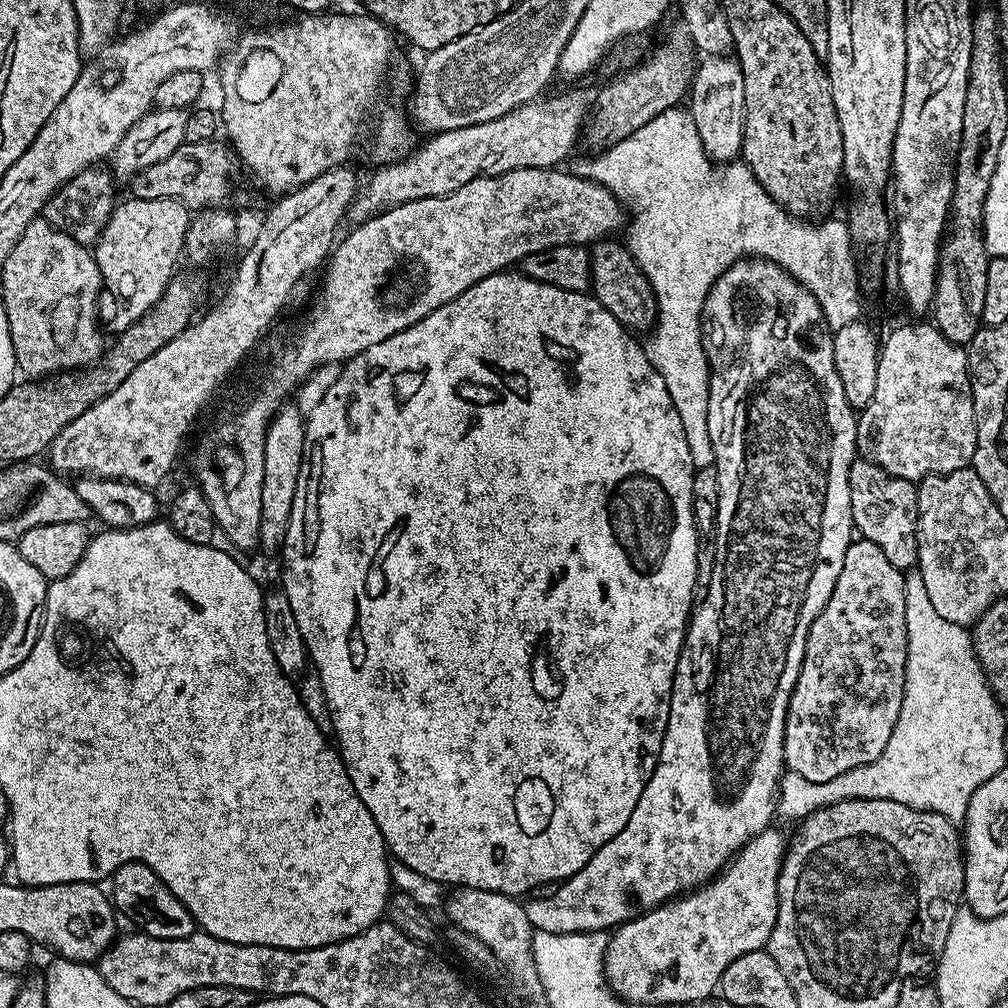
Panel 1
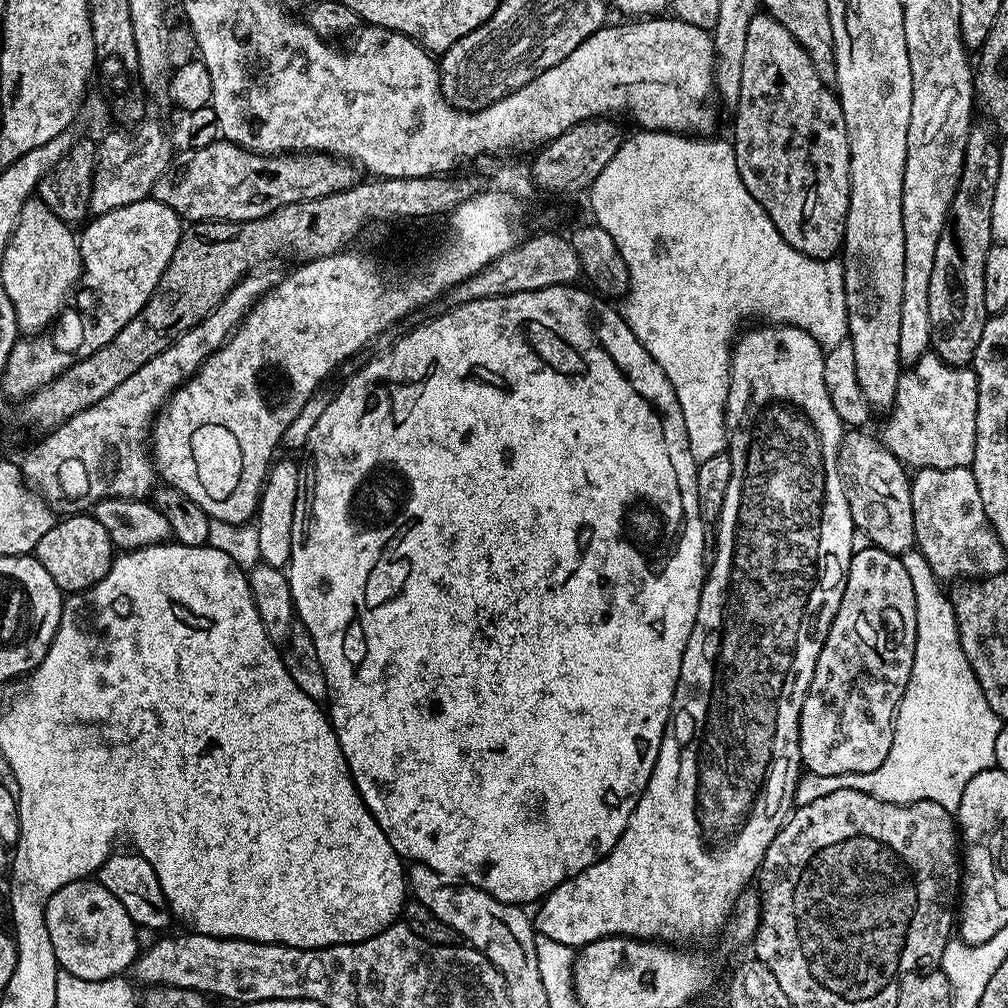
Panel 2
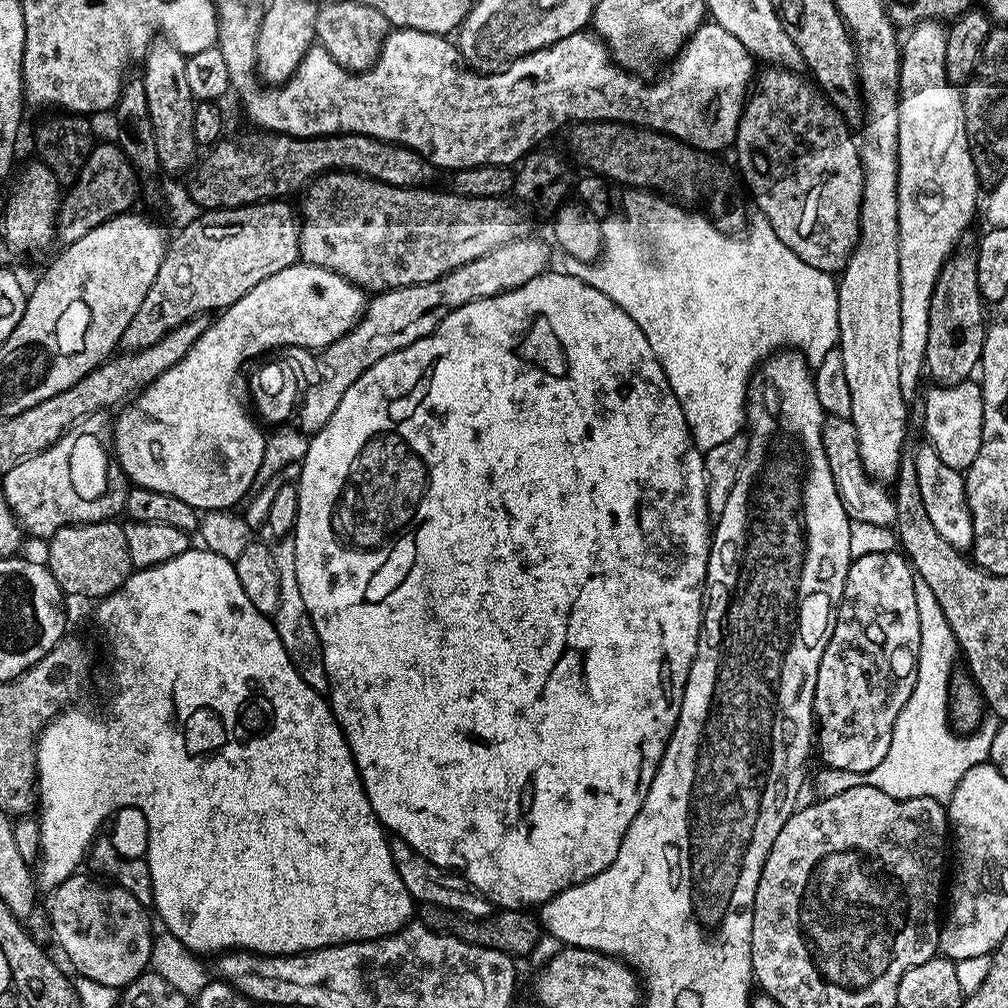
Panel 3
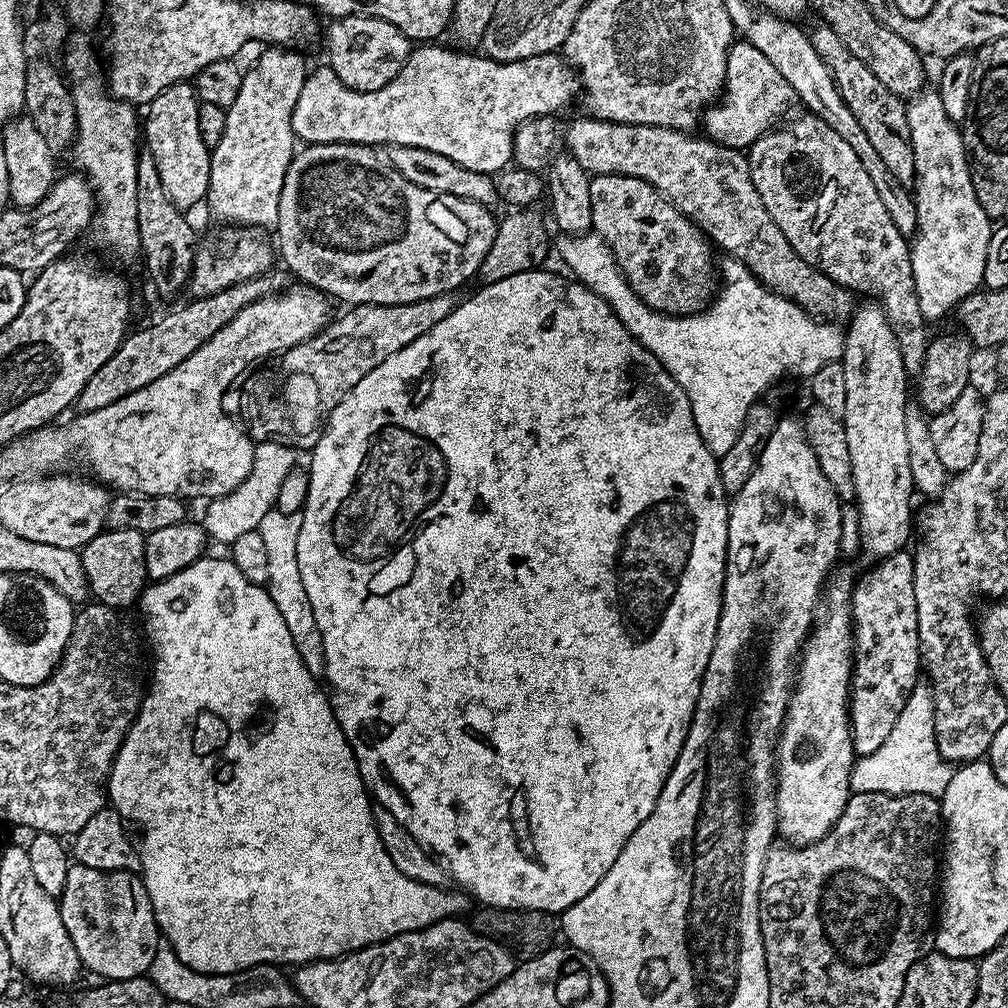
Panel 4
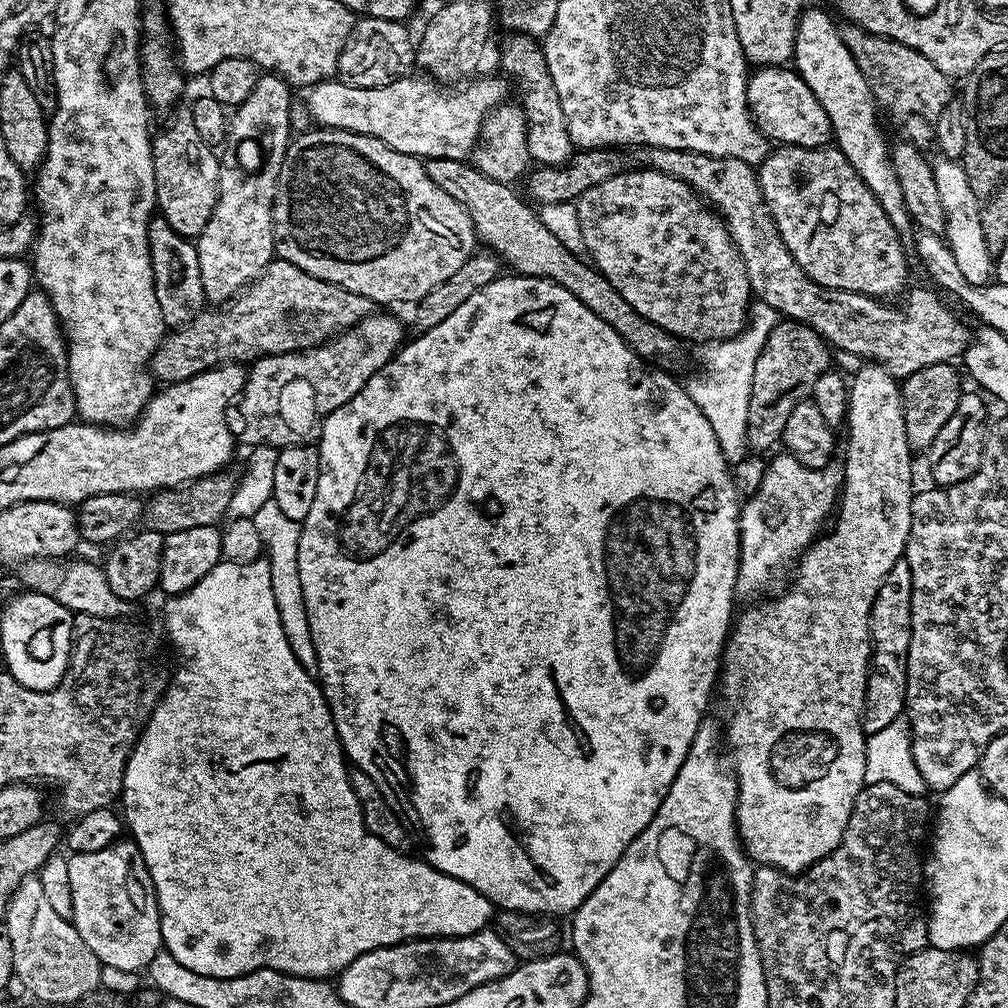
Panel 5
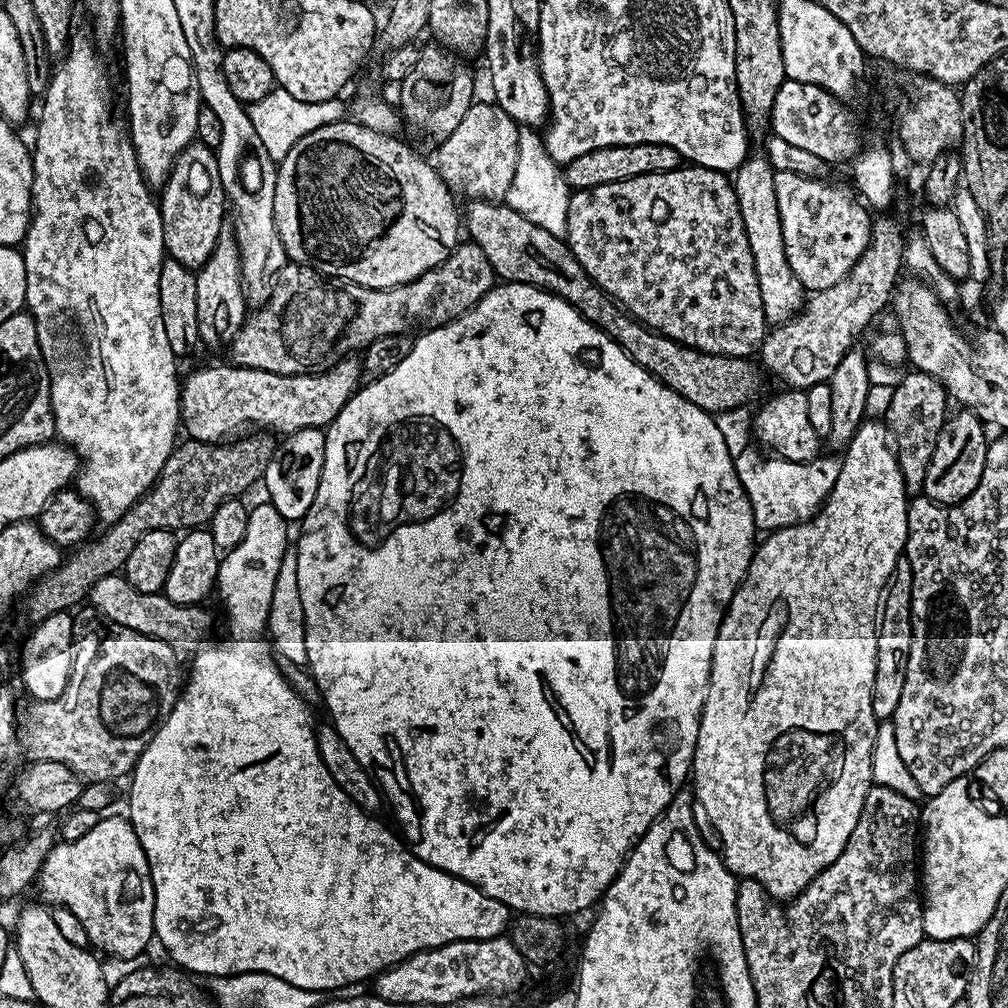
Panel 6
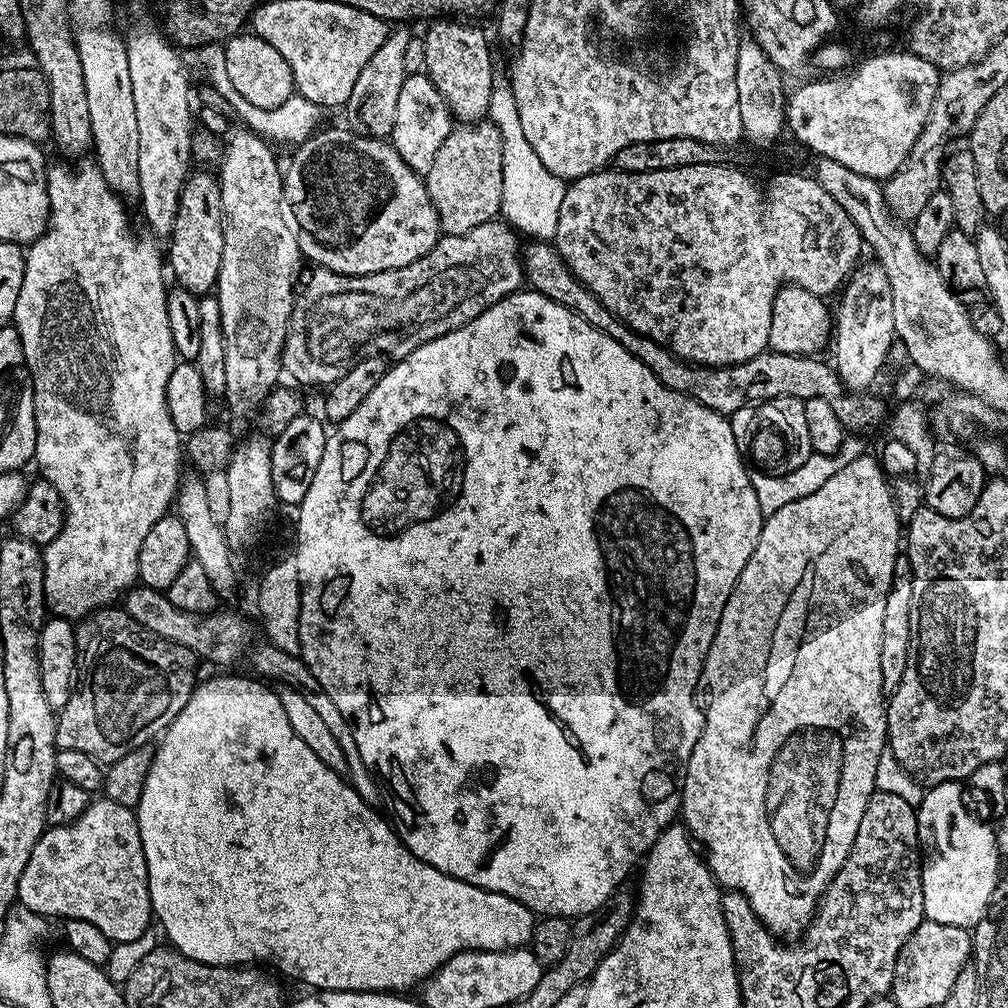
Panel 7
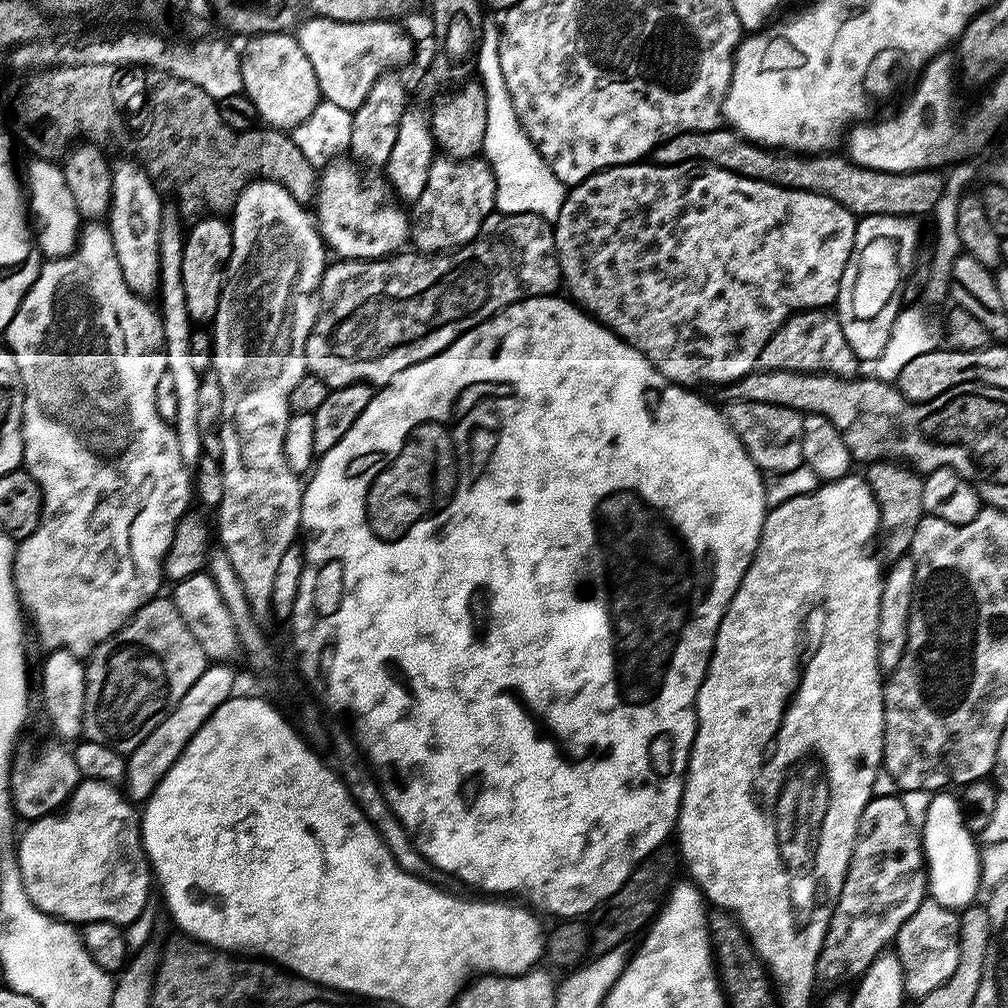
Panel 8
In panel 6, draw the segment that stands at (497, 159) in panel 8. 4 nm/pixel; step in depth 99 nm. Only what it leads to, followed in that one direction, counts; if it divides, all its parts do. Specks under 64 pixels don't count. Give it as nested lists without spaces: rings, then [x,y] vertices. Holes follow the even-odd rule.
[[[536,130],[521,131],[518,138],[518,166],[514,170],[514,182],[510,182],[506,202],[522,218],[530,218],[534,226],[542,226],[542,230],[550,230],[550,234],[561,238],[568,235],[568,211],[572,192],[564,181],[561,165],[550,158],[544,148],[541,133]]]

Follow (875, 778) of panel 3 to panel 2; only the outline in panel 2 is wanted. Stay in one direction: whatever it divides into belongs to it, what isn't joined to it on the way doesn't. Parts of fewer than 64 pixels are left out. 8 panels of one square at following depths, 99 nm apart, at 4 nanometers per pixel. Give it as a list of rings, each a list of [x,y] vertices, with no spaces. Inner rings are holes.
[[[918,547],[908,548],[899,553],[899,557],[902,566],[906,566],[906,574],[910,574],[910,582],[914,586],[916,645],[910,682],[902,694],[902,702],[896,711],[894,742],[890,742],[890,754],[886,754],[886,762],[882,762],[878,770],[870,770],[862,774],[819,776],[805,771],[796,784],[795,803],[797,805],[809,804],[826,794],[834,794],[834,790],[849,788],[865,792],[882,802],[891,804],[913,804],[923,800],[938,802],[938,806],[955,813],[956,807],[962,802],[962,790],[966,790],[966,782],[970,782],[974,774],[995,765],[994,742],[998,742],[1002,721],[990,708],[978,678],[975,677],[975,672],[967,661],[966,654],[963,653],[949,593],[946,590],[944,592],[942,588],[944,586],[937,579]]]

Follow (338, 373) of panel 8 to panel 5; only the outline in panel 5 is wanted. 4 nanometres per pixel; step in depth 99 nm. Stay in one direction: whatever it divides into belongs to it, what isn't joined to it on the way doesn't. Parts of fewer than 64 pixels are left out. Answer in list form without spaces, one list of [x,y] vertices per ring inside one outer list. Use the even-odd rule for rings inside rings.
[[[273,258],[262,274],[227,306],[200,311],[188,324],[169,331],[154,350],[150,372],[157,381],[164,380],[160,382],[165,385],[177,384],[222,364],[252,362],[257,357],[317,348],[373,312],[370,298],[362,298],[362,294],[314,278],[298,270],[298,266]]]

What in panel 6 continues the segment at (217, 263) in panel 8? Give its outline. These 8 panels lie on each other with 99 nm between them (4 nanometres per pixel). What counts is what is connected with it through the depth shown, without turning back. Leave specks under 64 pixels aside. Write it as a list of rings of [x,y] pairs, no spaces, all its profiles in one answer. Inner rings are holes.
[[[199,142],[182,149],[159,193],[158,203],[162,214],[165,253],[188,269],[200,269],[210,258],[221,232],[226,228],[226,193],[215,151]]]

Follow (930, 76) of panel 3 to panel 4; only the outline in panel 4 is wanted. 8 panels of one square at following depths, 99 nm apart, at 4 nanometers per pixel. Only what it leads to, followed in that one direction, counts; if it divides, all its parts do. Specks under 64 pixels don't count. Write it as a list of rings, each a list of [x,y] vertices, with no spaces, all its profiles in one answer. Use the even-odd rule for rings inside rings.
[[[924,90],[907,105],[910,122],[910,142],[914,150],[914,199],[917,208],[917,228],[910,240],[914,286],[918,294],[920,314],[925,321],[940,320],[948,311],[955,309],[984,283],[986,270],[986,250],[994,227],[988,219],[986,210],[978,202],[972,185],[972,170],[968,158],[968,149],[964,147],[964,138],[958,124],[946,116],[942,108],[942,99],[936,90]]]

